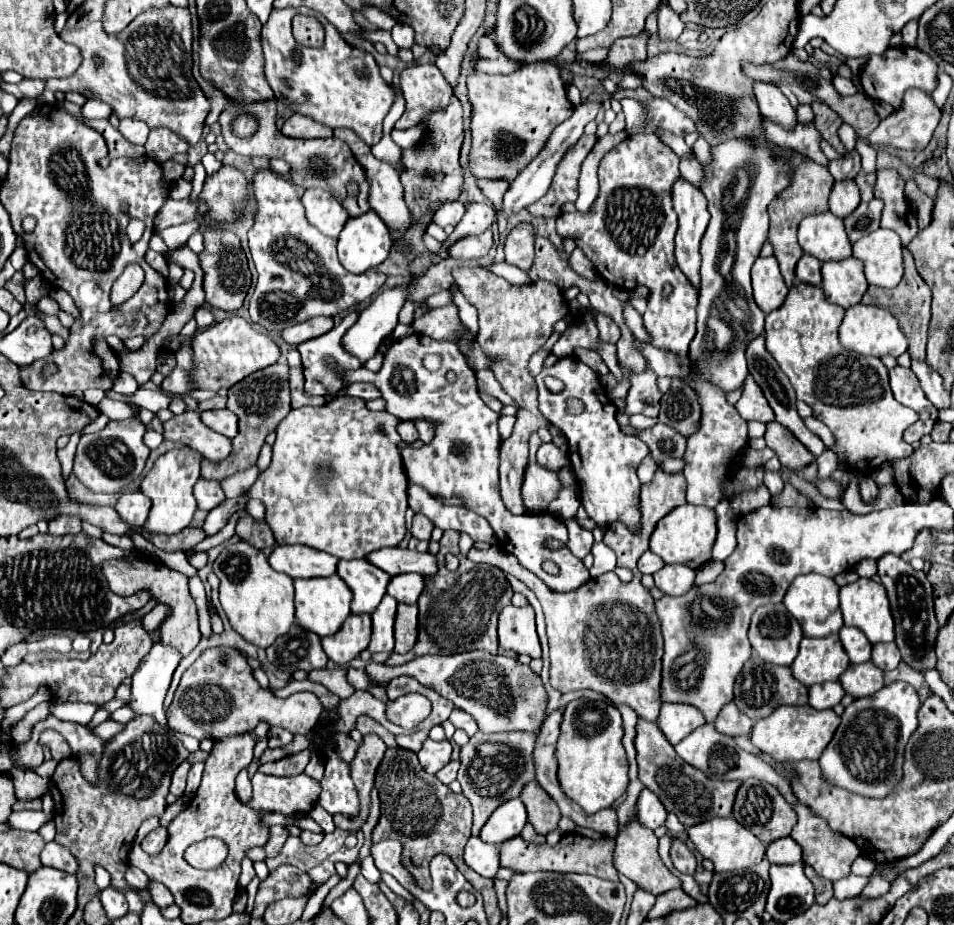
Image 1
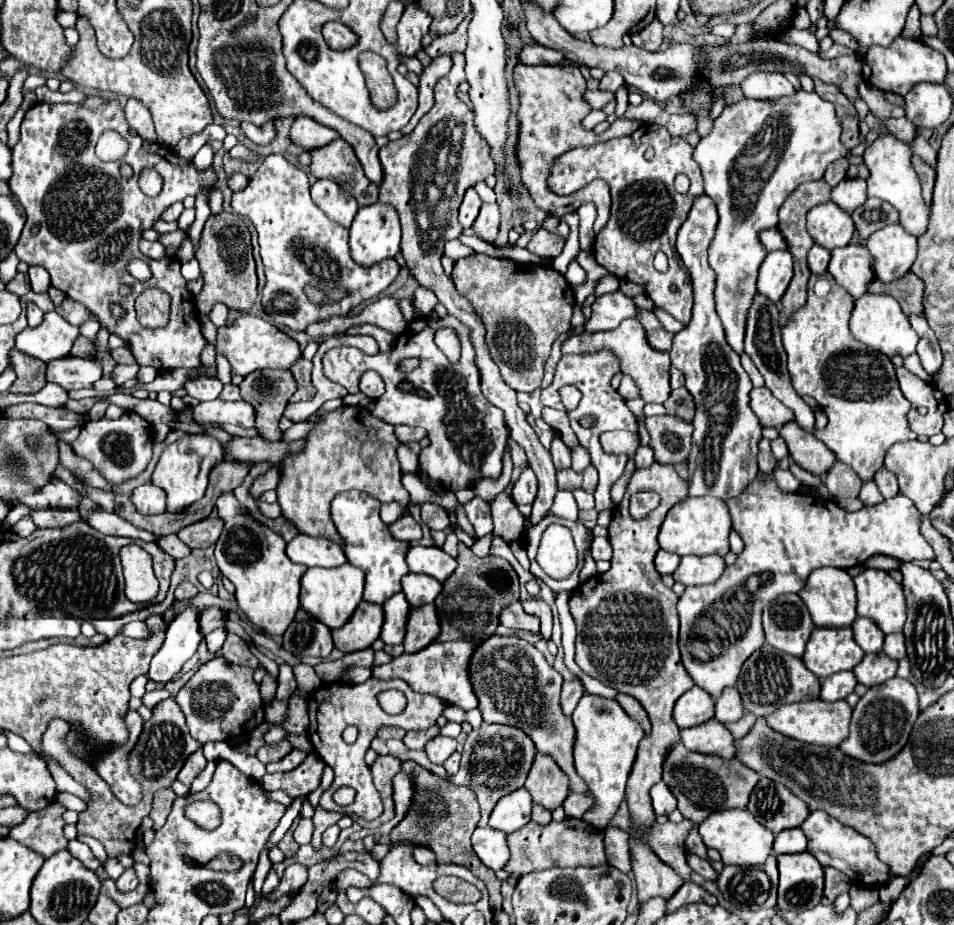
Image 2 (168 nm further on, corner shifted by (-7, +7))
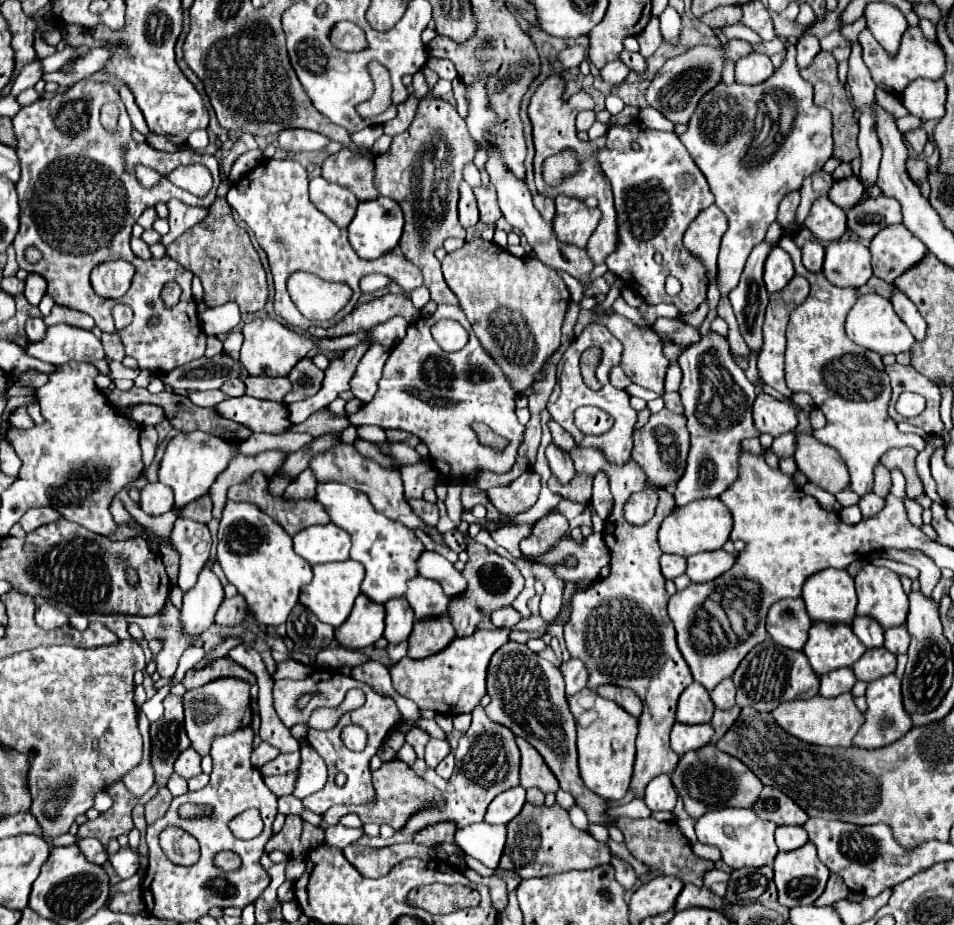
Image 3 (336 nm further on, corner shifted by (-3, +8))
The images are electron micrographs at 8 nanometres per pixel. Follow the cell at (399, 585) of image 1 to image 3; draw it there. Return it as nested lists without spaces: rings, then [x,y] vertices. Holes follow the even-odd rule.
[[[414,577],[408,581],[408,589],[404,595],[410,603],[410,607],[416,613],[416,619],[428,619],[438,617],[446,613],[448,597],[444,595],[440,583],[426,579],[426,577]]]

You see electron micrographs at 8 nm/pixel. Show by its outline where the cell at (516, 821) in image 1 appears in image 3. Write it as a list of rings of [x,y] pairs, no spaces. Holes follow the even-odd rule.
[[[518,785],[514,789],[508,789],[508,791],[500,793],[488,805],[484,821],[492,823],[492,825],[508,825],[520,813],[524,803],[526,803],[526,789],[524,787]]]

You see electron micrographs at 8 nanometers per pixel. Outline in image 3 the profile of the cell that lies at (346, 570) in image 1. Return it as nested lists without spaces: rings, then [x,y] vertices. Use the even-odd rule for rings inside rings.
[[[318,483],[316,499],[324,505],[330,521],[348,531],[348,535],[352,537],[350,559],[360,561],[366,567],[362,593],[376,603],[386,603],[394,597],[402,597],[406,593],[406,581],[418,575],[416,559],[420,557],[420,551],[424,551],[424,545],[420,543],[420,539],[416,539],[412,529],[380,515],[372,507],[368,495],[354,491],[344,483]]]

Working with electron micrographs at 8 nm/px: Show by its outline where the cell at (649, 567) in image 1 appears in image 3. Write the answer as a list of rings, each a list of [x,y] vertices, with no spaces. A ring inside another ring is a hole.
[[[662,555],[660,565],[662,565],[662,575],[666,579],[674,579],[686,571],[686,559],[680,555]]]

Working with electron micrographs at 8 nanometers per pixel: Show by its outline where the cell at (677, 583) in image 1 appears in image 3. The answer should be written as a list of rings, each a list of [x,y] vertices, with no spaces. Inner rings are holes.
[[[724,549],[696,553],[686,559],[688,561],[686,575],[690,577],[692,583],[712,581],[712,579],[720,577],[722,573],[726,573],[734,565],[734,559],[736,559],[736,555],[730,555]]]

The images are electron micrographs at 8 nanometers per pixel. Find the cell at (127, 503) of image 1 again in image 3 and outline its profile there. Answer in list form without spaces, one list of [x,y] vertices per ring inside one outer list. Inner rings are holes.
[[[146,483],[140,491],[140,509],[148,515],[164,515],[174,509],[174,495],[162,483]]]

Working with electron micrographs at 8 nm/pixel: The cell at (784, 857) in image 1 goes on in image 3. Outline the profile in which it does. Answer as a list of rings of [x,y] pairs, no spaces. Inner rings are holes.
[[[778,827],[776,829],[776,845],[780,851],[792,851],[808,843],[808,833],[802,827]]]

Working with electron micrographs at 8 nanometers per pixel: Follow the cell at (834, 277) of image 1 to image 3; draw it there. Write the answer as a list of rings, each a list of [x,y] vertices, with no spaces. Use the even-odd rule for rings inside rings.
[[[858,241],[828,243],[822,273],[838,287],[860,289],[872,277],[868,247]]]

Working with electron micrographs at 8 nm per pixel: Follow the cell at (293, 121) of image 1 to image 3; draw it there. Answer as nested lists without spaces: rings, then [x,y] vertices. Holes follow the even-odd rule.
[[[284,129],[278,141],[284,151],[322,151],[330,143],[328,137],[308,129]]]

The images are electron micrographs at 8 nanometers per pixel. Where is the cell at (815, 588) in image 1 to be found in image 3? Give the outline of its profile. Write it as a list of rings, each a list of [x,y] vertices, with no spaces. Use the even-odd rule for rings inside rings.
[[[824,569],[810,575],[802,589],[812,621],[852,623],[856,609],[854,579],[844,569]]]

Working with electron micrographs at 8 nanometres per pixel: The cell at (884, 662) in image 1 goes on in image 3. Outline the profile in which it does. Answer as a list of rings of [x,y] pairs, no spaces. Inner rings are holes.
[[[904,625],[892,627],[892,629],[886,629],[886,631],[884,631],[884,647],[886,647],[888,651],[892,651],[894,655],[906,653],[908,643],[910,643],[910,635],[908,635],[908,631],[906,631]]]

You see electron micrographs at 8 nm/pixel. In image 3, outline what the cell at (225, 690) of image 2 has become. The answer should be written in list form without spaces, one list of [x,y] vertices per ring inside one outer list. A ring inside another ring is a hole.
[[[214,679],[204,687],[186,691],[184,695],[184,715],[186,715],[186,733],[192,741],[192,747],[206,755],[212,747],[216,735],[226,735],[248,727],[252,721],[252,707],[250,707],[250,685],[242,679]]]

